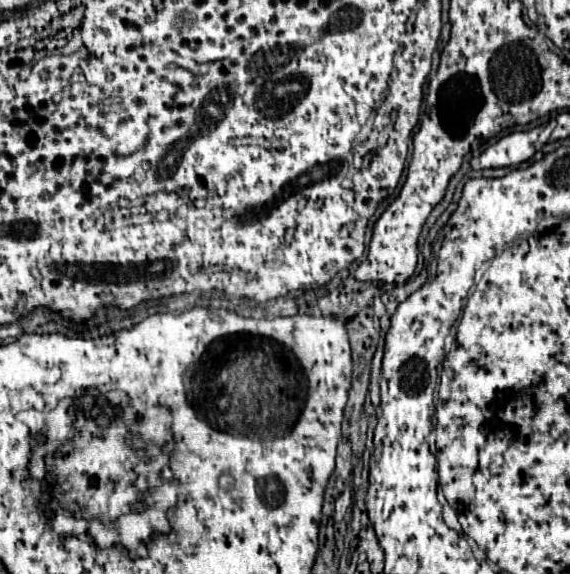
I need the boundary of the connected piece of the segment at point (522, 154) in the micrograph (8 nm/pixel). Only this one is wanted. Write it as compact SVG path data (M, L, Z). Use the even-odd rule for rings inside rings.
M541 126L527 132L511 132L503 136L499 142L481 152L481 156L471 160L473 170L483 168L505 168L527 162L539 148L539 132Z

